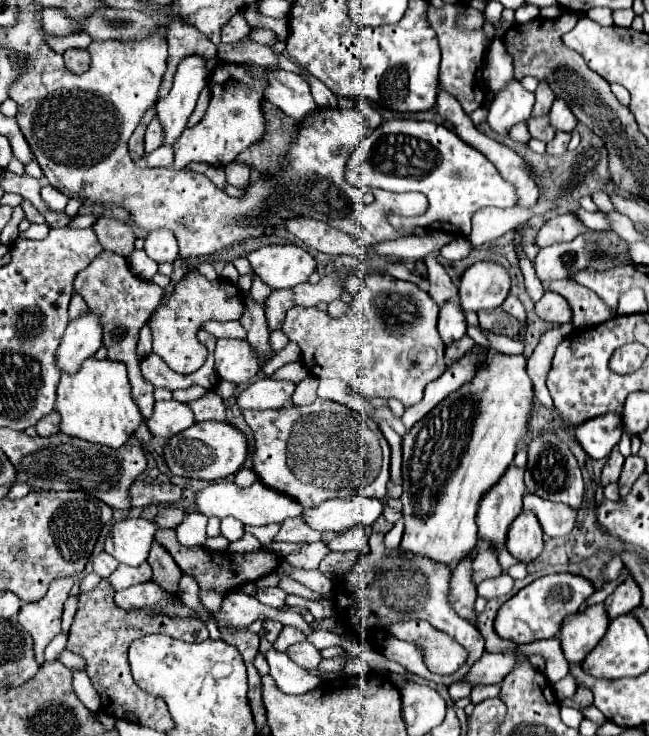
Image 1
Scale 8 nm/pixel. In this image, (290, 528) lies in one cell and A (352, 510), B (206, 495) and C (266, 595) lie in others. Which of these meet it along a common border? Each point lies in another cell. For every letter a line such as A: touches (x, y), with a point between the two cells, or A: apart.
A: touches (309, 525)
B: touches (290, 518)
C: apart

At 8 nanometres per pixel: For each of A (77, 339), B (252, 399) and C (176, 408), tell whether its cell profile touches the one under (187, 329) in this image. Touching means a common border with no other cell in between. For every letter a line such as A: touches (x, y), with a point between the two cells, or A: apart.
A: apart
B: apart
C: apart

